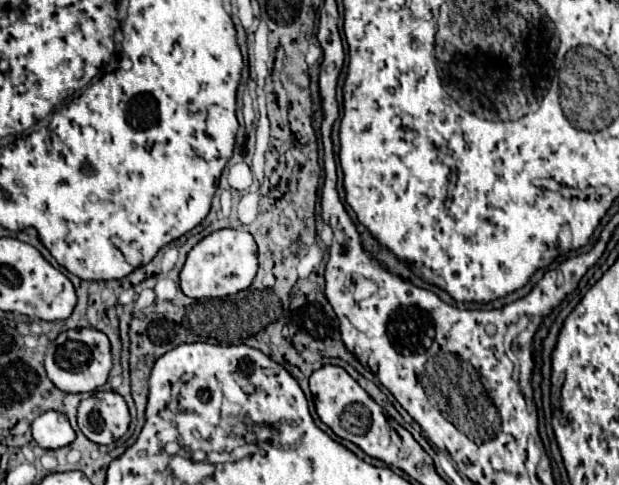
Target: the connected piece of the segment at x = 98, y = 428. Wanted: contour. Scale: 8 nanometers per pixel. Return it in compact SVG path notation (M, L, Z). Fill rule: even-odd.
M101 390L81 400L77 422L91 442L113 444L129 428L129 410L121 394Z

